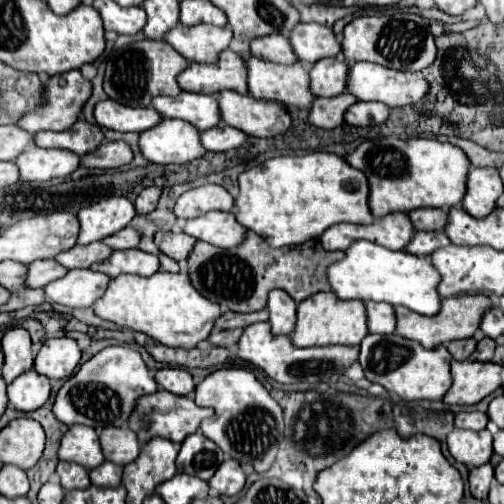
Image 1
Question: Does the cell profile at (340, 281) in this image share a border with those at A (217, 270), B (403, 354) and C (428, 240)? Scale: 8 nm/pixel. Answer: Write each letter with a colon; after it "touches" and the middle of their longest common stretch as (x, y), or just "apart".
A: touches (328, 269)
B: apart
C: touches (415, 254)

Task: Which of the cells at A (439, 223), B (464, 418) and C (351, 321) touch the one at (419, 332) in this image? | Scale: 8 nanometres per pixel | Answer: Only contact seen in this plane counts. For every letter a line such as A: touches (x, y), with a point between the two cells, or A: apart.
A: apart
B: apart
C: apart

